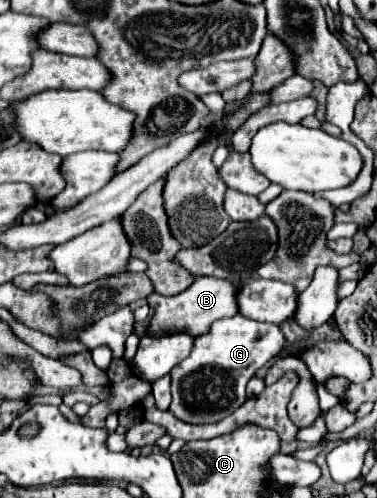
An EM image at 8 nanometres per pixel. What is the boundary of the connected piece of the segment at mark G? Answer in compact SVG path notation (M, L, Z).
M234 315L228 319L220 319L212 325L210 333L198 337L190 357L182 363L178 363L172 369L172 405L169 410L182 421L190 423L214 423L222 417L228 417L234 413L244 401L246 401L246 383L260 367L264 367L270 359L278 357L284 351L284 333L274 323L260 323L254 319L248 319L244 315Z

